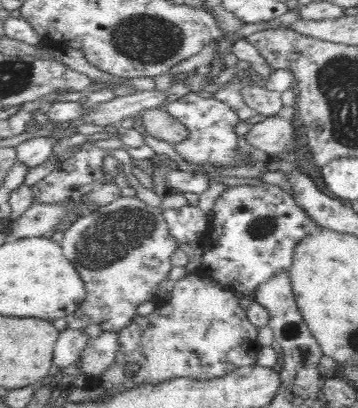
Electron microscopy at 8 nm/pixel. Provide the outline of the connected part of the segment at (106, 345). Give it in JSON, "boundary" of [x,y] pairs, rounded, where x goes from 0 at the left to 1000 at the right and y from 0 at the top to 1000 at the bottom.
{"boundary":[[[282,814],[271,826],[246,836],[218,885],[223,909],[237,919],[271,924],[324,882],[332,855],[330,814]]]}

